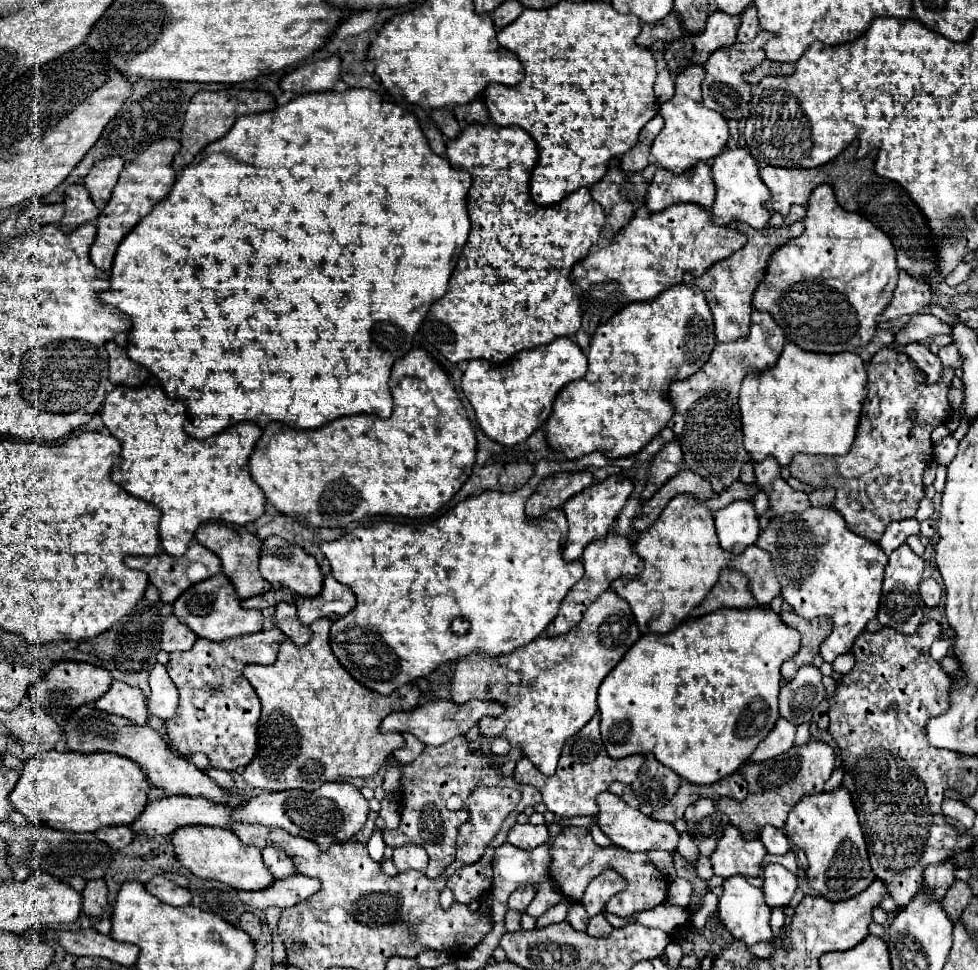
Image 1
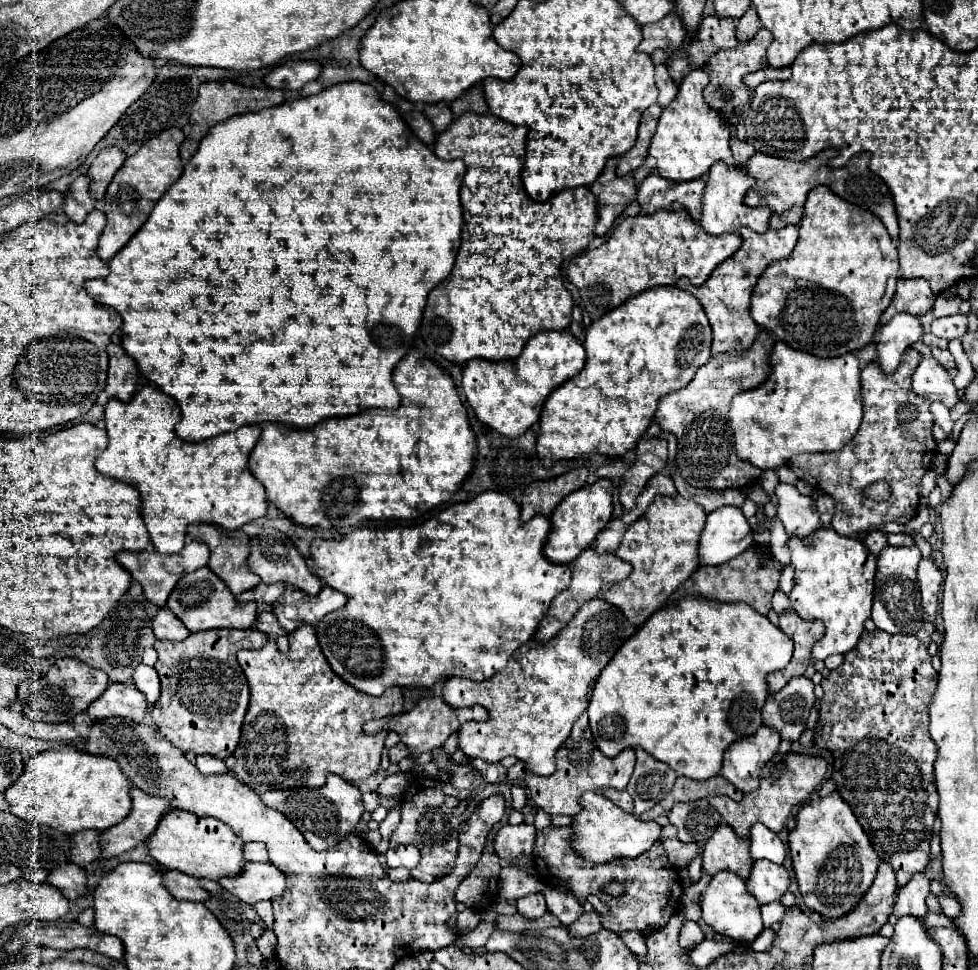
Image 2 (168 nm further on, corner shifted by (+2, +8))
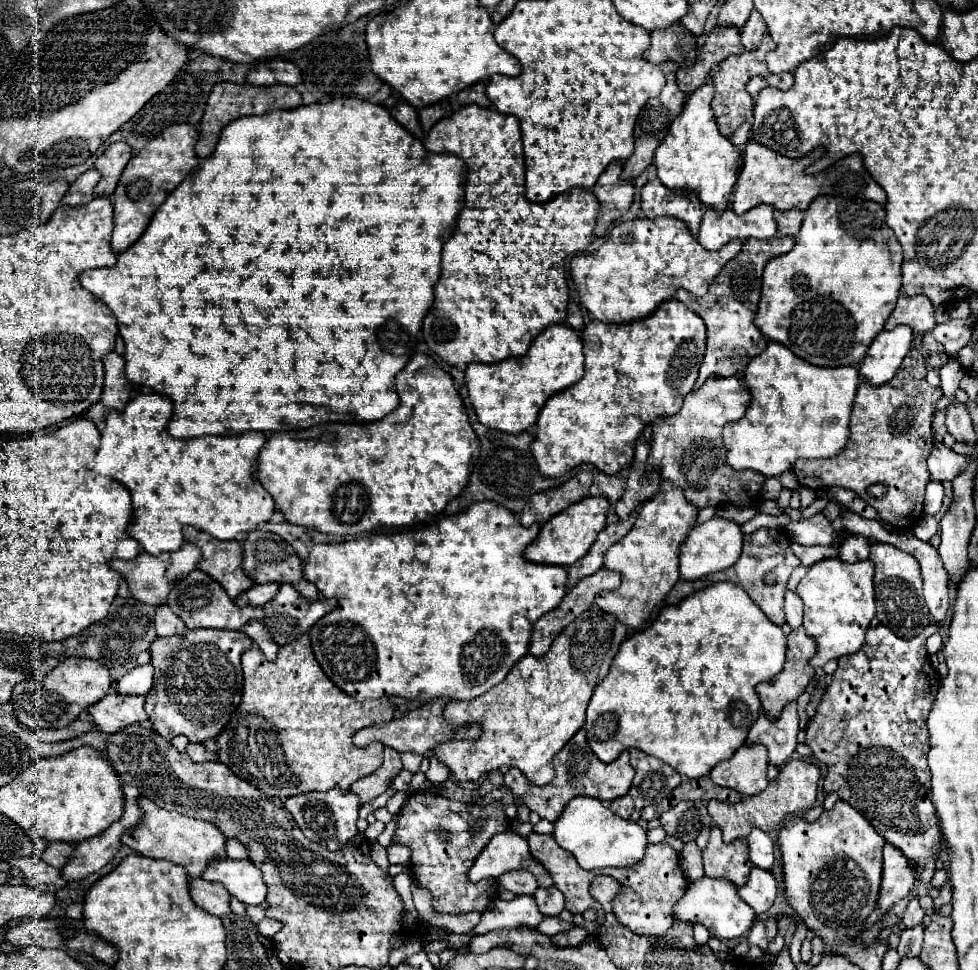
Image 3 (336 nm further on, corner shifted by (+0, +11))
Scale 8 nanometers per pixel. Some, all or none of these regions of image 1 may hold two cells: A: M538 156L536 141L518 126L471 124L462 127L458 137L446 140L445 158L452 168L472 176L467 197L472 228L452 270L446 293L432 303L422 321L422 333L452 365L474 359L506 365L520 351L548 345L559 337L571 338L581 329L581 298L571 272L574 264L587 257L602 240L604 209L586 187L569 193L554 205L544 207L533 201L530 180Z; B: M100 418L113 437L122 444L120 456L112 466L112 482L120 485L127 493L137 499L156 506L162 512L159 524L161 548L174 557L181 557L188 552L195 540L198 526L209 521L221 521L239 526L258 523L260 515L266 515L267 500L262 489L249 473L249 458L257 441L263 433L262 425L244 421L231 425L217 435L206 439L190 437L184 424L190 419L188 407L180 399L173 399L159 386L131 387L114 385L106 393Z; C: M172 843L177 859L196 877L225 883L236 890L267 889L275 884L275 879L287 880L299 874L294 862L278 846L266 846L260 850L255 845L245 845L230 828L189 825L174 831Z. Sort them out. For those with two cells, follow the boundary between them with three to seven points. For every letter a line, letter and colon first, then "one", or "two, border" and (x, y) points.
A: one
B: one
C: two, border (261, 850), (261, 859), (275, 878)

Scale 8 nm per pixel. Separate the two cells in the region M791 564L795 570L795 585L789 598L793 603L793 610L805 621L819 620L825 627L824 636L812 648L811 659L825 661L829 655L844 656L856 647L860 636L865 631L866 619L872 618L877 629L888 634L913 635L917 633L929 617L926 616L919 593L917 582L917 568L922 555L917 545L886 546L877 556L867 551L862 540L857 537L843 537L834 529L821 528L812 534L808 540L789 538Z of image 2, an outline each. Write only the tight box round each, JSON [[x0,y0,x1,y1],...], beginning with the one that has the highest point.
[[787,528,877,662],[871,545,929,635]]

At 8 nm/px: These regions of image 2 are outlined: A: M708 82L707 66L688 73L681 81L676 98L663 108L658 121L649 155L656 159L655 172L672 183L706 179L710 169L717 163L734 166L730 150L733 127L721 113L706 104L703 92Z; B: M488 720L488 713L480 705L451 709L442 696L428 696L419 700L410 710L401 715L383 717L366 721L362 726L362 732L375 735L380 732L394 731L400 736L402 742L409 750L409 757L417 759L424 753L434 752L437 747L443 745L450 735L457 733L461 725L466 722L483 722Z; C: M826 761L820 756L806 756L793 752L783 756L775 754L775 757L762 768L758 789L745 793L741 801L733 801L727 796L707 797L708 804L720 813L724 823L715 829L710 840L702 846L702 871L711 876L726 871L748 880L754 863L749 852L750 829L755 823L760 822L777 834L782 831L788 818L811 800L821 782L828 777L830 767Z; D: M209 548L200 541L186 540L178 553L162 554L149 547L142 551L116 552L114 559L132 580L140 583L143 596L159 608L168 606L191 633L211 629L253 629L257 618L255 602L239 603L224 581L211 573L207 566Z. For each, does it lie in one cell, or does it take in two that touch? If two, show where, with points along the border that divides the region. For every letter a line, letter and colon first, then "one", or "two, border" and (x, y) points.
A: one
B: one
C: two, border (724, 823), (739, 836), (748, 836)
D: two, border (206, 566), (201, 566), (184, 574), (169, 592), (166, 600), (167, 605)

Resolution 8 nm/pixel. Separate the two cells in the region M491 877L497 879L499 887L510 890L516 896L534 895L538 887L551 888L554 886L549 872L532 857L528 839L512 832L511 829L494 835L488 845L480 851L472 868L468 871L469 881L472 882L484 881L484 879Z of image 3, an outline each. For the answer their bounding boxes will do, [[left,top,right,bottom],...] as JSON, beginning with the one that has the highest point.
[[468,829,554,887],[497,870,538,896]]

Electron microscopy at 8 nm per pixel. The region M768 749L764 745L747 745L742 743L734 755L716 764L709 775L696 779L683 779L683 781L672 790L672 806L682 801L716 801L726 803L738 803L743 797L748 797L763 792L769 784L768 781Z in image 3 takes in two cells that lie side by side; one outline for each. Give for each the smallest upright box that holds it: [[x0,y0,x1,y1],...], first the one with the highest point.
[[709,743,768,797],[672,775,743,806]]

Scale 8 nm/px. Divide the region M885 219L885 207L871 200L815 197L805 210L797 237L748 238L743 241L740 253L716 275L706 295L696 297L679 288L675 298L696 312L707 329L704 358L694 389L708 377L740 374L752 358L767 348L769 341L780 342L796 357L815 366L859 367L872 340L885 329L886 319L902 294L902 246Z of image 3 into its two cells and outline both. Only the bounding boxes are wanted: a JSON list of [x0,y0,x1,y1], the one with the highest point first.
[[753,197,902,367],[675,235,795,389]]

